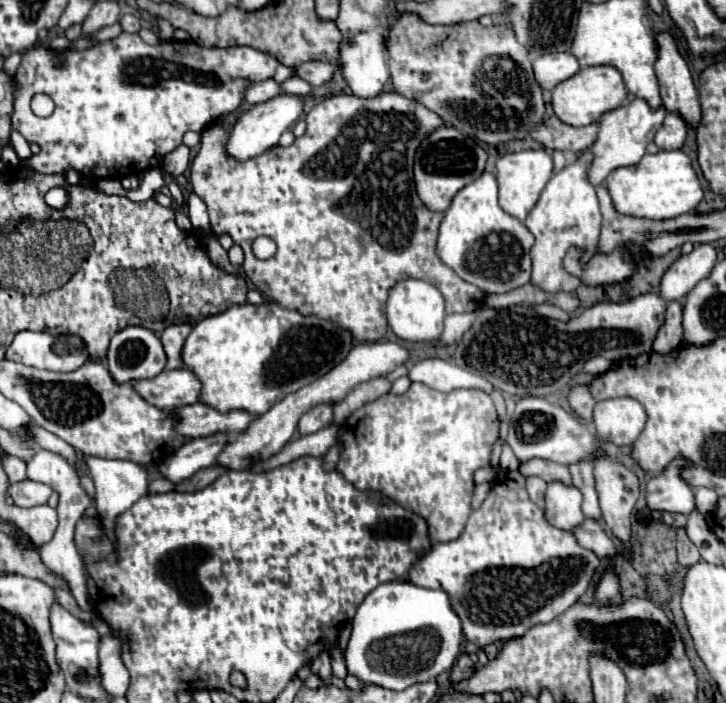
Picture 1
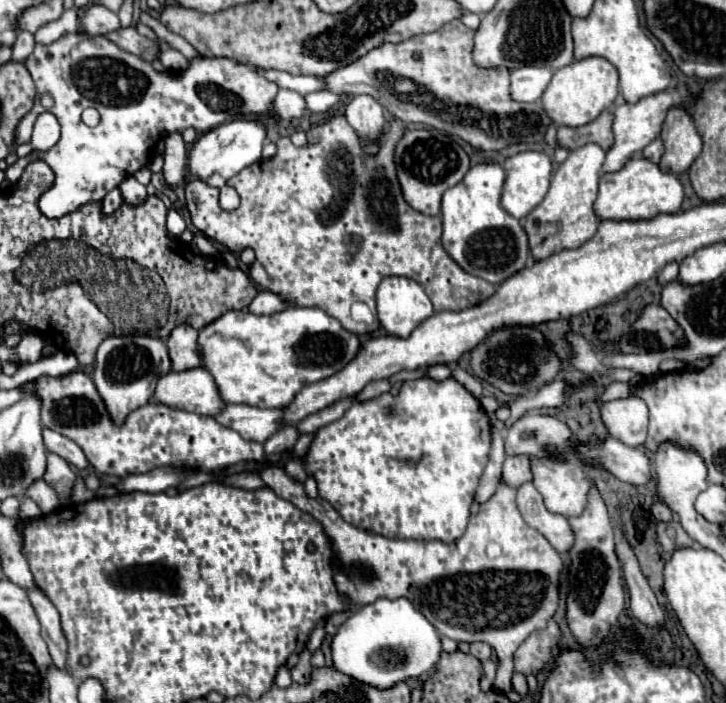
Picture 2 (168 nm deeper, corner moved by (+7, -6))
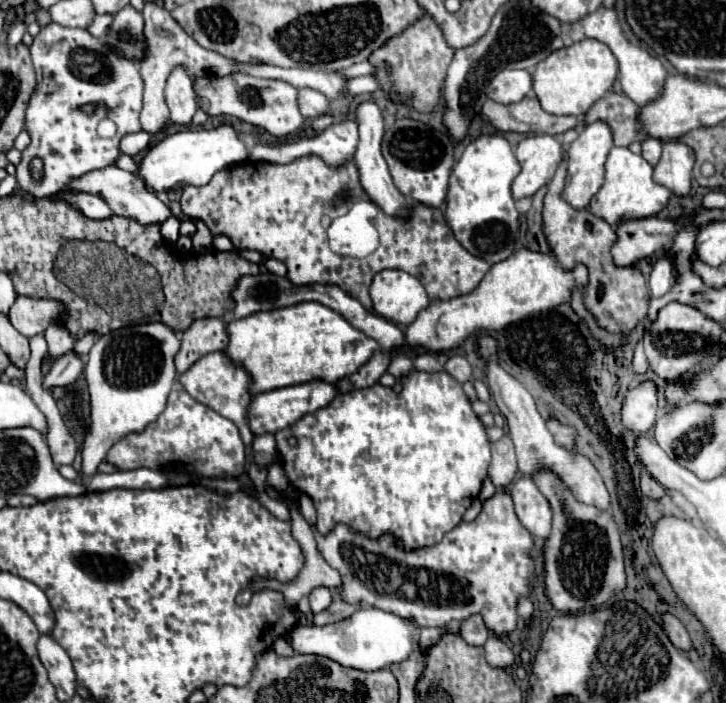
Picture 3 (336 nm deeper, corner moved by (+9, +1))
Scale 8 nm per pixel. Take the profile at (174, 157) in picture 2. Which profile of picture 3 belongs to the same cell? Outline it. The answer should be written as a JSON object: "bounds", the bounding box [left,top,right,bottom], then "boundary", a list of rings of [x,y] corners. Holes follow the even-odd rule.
{"bounds":[165,68,197,124],"boundary":[[[173,68],[165,86],[165,98],[173,124],[189,124],[197,112],[197,96],[193,92],[193,80],[185,68]]]}

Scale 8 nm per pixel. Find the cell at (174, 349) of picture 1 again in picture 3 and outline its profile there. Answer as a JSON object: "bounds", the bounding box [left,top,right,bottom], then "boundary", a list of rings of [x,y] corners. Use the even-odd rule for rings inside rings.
{"bounds":[175,318,227,374],"boundary":[[[221,318],[193,320],[193,324],[181,334],[181,348],[175,356],[177,374],[183,374],[201,356],[225,350],[225,346],[227,346],[225,320]]]}

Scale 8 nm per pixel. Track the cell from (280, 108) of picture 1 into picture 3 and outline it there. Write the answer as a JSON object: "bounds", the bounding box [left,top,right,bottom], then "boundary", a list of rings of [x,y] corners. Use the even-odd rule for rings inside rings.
{"bounds":[139,124,249,192],"boundary":[[[219,124],[213,128],[197,128],[169,134],[161,142],[153,144],[139,164],[139,176],[145,180],[147,186],[151,186],[157,192],[175,190],[187,184],[203,186],[217,172],[247,158],[249,158],[249,148],[245,144],[243,134],[233,124]]]}

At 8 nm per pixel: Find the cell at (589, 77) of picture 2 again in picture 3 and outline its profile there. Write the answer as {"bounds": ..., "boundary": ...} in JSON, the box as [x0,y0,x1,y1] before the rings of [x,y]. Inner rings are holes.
{"bounds":[533,40,617,116],"boundary":[[[581,40],[567,48],[553,52],[533,74],[533,90],[549,114],[557,116],[581,116],[585,114],[599,98],[603,98],[617,76],[617,58],[599,40]]]}

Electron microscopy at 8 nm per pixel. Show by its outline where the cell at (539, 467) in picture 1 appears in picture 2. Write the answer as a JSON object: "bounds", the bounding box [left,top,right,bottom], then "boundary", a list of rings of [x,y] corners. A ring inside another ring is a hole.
{"bounds":[503,455,531,487],"boundary":[[[509,455],[503,463],[503,483],[509,487],[521,487],[523,483],[531,481],[529,457],[527,455]]]}

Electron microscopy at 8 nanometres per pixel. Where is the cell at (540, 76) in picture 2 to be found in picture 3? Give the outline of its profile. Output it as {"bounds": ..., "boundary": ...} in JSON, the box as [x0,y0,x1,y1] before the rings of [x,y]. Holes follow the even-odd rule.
{"bounds":[487,70,533,104],"boundary":[[[501,70],[495,80],[491,80],[487,92],[501,104],[515,104],[523,100],[533,88],[533,74],[529,70]]]}

